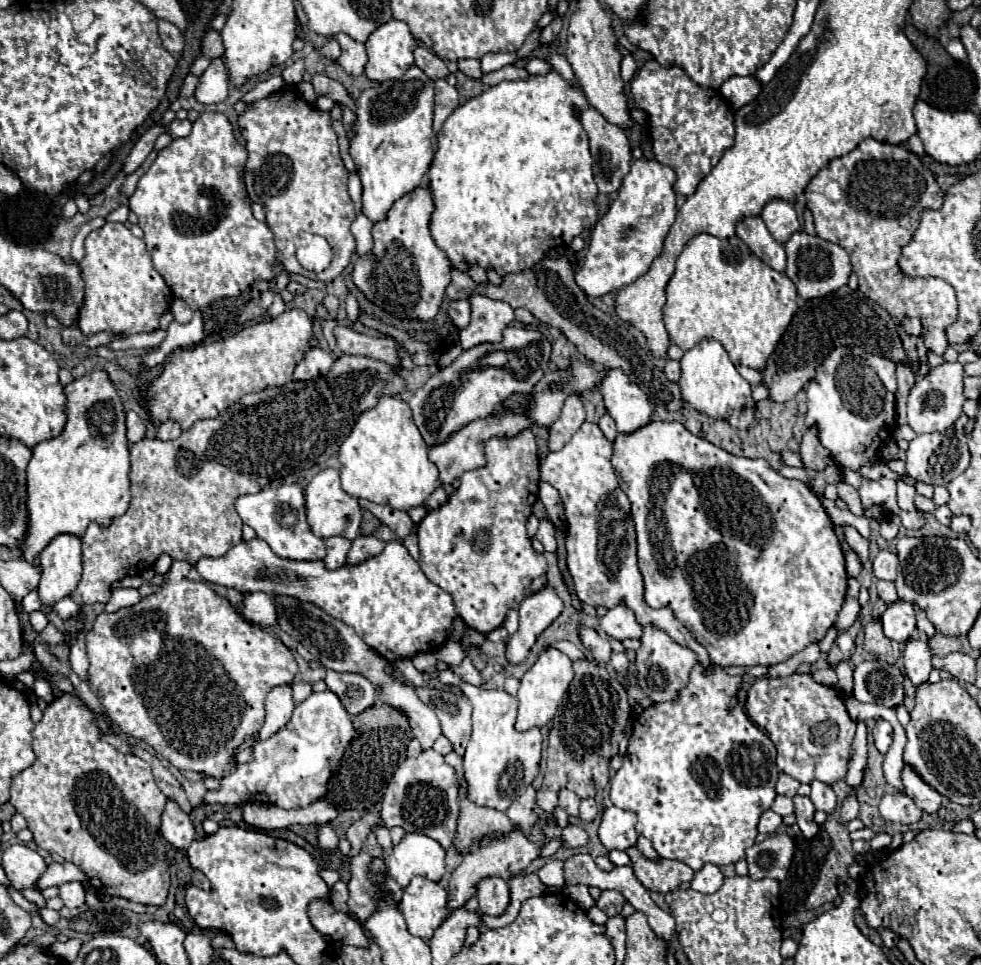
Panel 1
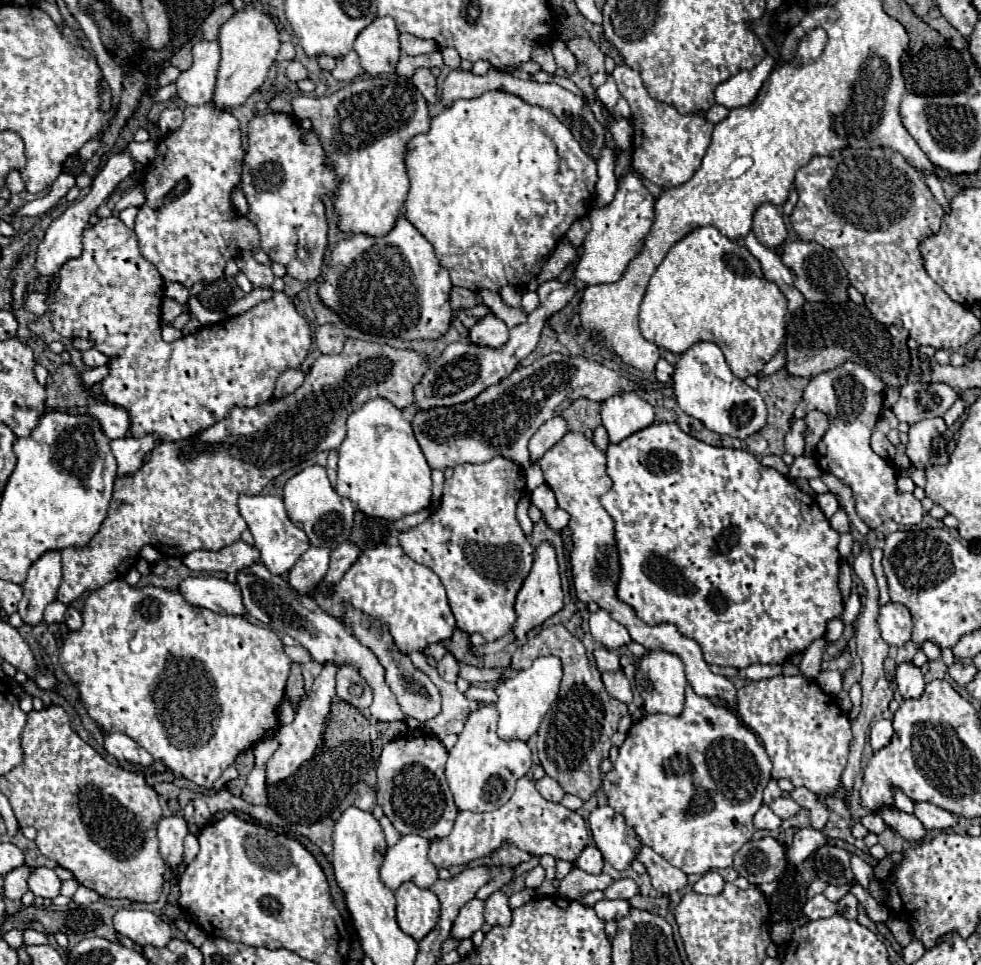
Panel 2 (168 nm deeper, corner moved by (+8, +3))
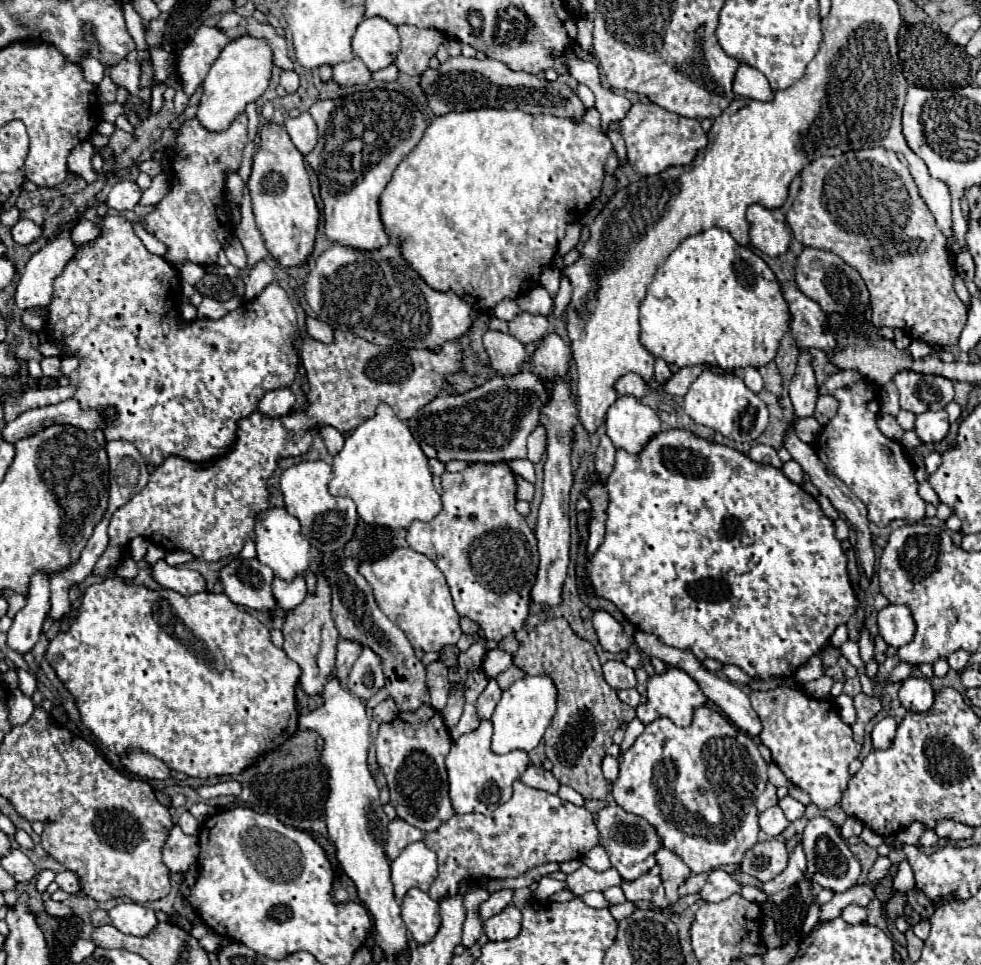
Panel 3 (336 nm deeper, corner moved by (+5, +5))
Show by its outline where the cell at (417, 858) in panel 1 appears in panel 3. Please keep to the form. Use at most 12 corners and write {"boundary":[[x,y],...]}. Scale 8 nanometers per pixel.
{"boundary":[[422,841],[392,861],[394,895],[428,891],[438,875],[436,855]]}

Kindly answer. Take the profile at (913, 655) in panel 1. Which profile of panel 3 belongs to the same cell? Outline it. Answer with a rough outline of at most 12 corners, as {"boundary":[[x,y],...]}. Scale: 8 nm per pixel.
{"boundary":[[908,677],[900,687],[906,711],[926,713],[934,691],[924,677]]}

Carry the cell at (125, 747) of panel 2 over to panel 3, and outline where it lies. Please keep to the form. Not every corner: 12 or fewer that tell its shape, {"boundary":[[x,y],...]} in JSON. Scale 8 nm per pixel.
{"boundary":[[130,751],[122,763],[142,779],[172,777],[160,759]]}

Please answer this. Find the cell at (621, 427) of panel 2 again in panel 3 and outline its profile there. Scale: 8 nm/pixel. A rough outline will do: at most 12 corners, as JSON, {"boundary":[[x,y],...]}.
{"boundary":[[622,395],[606,413],[616,449],[638,453],[662,431],[654,409]]}

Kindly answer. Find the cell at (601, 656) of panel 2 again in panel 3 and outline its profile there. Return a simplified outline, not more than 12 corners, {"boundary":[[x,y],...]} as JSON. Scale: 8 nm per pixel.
{"boundary":[[622,661],[602,665],[604,679],[614,689],[634,689],[634,669]]}

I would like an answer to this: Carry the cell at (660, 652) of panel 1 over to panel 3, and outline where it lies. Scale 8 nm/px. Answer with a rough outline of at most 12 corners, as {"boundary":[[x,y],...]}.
{"boundary":[[678,667],[650,677],[644,725],[668,717],[688,727],[706,695]]}

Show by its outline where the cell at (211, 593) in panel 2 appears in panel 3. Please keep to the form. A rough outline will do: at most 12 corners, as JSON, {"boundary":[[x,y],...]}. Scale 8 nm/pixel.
{"boundary":[[152,565],[152,577],[164,589],[192,595],[206,589],[198,571]]}

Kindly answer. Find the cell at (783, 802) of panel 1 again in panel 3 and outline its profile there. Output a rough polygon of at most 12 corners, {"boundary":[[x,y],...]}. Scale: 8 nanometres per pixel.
{"boundary":[[790,795],[780,799],[788,821],[796,821],[804,815],[804,805]]}

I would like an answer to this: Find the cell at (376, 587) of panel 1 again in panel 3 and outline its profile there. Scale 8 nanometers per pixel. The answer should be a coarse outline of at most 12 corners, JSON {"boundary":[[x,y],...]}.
{"boundary":[[410,547],[362,563],[414,649],[460,639],[446,579]]}

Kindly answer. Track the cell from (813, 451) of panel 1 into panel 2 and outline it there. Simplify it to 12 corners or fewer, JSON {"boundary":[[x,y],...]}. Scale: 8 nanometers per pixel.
{"boundary":[[821,411],[805,415],[805,455],[825,435],[829,419]]}

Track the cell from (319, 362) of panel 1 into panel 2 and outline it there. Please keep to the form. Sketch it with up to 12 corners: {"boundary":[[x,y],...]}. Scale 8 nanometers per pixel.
{"boundary":[[287,369],[277,379],[275,397],[295,391],[305,379],[303,369]]}

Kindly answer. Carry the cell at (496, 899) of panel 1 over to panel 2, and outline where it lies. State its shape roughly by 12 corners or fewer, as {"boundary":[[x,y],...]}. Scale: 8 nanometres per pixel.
{"boundary":[[503,891],[485,899],[485,921],[509,925],[511,909]]}

